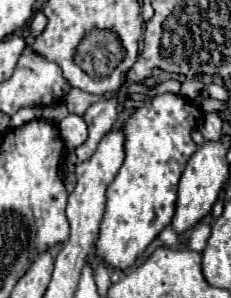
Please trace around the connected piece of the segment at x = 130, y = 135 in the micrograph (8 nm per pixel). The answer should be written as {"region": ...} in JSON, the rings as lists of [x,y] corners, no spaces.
{"region":[[[173,93],[153,97],[123,125],[125,161],[107,189],[107,211],[101,223],[95,255],[109,269],[127,269],[147,245],[171,223],[177,201],[177,183],[189,157],[197,151],[191,131],[197,125],[193,105]]]}

